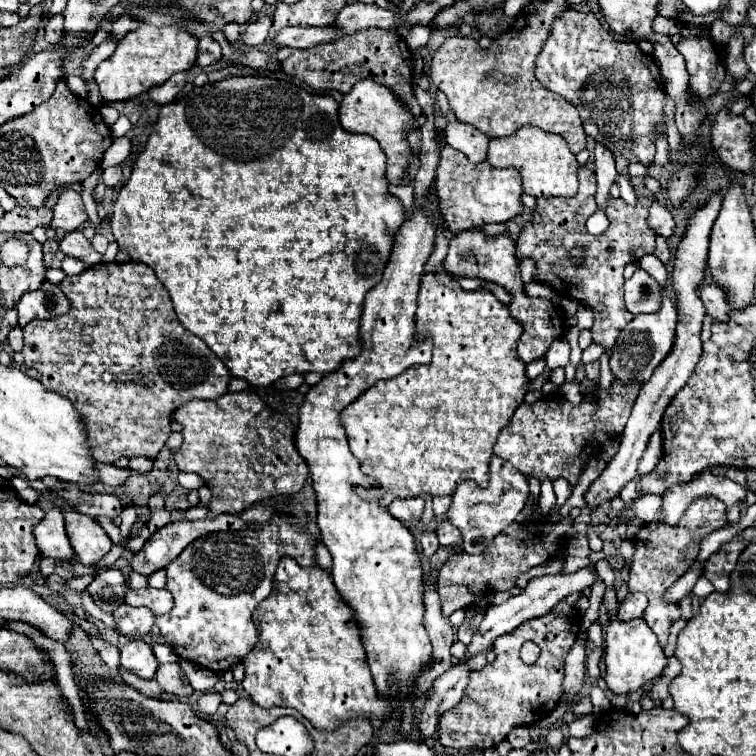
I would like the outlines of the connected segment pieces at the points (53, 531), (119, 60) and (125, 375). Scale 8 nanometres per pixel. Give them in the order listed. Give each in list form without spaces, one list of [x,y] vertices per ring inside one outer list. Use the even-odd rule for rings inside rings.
[[[52,508],[44,520],[40,520],[34,528],[36,546],[44,558],[54,560],[74,560],[74,550],[68,542],[66,530],[64,530],[64,516],[58,508]]]
[[[144,24],[138,30],[128,32],[124,40],[118,42],[114,54],[106,58],[94,74],[102,100],[126,102],[148,92],[150,88],[162,86],[172,74],[190,70],[194,66],[196,50],[198,50],[198,38],[194,38],[184,28],[174,26],[174,24],[164,26],[164,28],[154,28],[154,26]]]
[[[110,262],[110,264],[96,264],[88,270],[84,270],[84,274],[80,276],[66,276],[60,282],[60,288],[64,292],[64,296],[70,300],[70,310],[68,314],[60,316],[60,318],[52,318],[52,320],[34,320],[24,328],[24,348],[22,348],[22,356],[24,356],[24,364],[28,368],[36,368],[42,374],[42,384],[44,388],[68,398],[76,410],[84,416],[84,422],[88,426],[88,442],[92,446],[92,456],[96,462],[104,462],[104,464],[114,464],[118,458],[126,456],[144,456],[154,460],[156,454],[162,450],[162,446],[168,440],[168,434],[172,432],[170,422],[172,422],[172,414],[174,410],[178,410],[180,406],[184,406],[184,402],[190,402],[194,398],[204,398],[204,400],[216,400],[220,396],[224,396],[228,392],[228,382],[230,382],[230,372],[228,368],[222,364],[222,360],[206,346],[206,342],[202,342],[198,336],[192,336],[178,320],[174,308],[172,308],[172,300],[168,290],[164,288],[164,284],[156,278],[154,270],[148,268],[142,262]]]

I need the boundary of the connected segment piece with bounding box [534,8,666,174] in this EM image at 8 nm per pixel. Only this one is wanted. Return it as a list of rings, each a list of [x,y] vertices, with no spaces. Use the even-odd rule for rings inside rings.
[[[564,10],[564,14],[552,22],[550,34],[542,46],[540,56],[536,58],[534,74],[538,82],[566,98],[576,106],[580,112],[584,130],[596,142],[608,146],[616,158],[616,170],[622,174],[632,162],[640,162],[644,166],[652,164],[654,160],[654,128],[664,124],[662,110],[664,110],[664,88],[658,64],[652,56],[644,54],[638,44],[634,42],[616,42],[614,36],[604,30],[598,18],[592,12],[578,12],[578,10]]]

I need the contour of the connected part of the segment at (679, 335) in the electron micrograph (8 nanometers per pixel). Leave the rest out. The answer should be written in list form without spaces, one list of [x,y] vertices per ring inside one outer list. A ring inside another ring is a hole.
[[[718,194],[712,196],[712,200],[696,210],[696,214],[690,218],[688,228],[686,228],[686,236],[682,238],[678,252],[676,252],[676,264],[674,264],[674,274],[672,274],[672,286],[674,292],[678,296],[678,328],[676,328],[676,342],[672,352],[668,354],[668,358],[664,358],[664,362],[656,368],[656,374],[652,374],[652,378],[640,388],[640,394],[634,402],[632,414],[628,418],[628,424],[624,428],[624,434],[620,436],[620,450],[618,454],[608,462],[608,466],[604,468],[604,472],[590,484],[590,488],[586,490],[584,498],[590,510],[598,508],[602,502],[608,502],[612,498],[616,498],[622,490],[622,486],[630,480],[634,480],[636,468],[638,468],[638,460],[642,458],[646,446],[648,446],[648,438],[654,430],[660,428],[664,410],[668,406],[668,402],[672,400],[672,396],[684,386],[684,382],[690,378],[700,352],[702,352],[702,342],[700,342],[700,330],[702,330],[702,320],[706,316],[704,304],[700,300],[700,282],[704,280],[704,270],[706,270],[706,260],[708,260],[708,242],[710,242],[710,230],[712,224],[720,212],[720,202],[722,198]]]

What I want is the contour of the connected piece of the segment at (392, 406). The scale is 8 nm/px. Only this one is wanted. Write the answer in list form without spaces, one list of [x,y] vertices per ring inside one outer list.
[[[428,272],[422,276],[416,330],[420,338],[434,338],[432,362],[412,366],[396,378],[376,382],[340,414],[350,450],[360,460],[362,472],[380,482],[380,488],[358,488],[366,500],[380,500],[384,494],[394,494],[396,498],[454,494],[456,486],[464,480],[474,480],[480,488],[486,488],[490,478],[486,466],[490,464],[498,434],[510,424],[512,414],[528,392],[530,380],[526,378],[526,364],[516,356],[522,326],[492,292],[466,292],[458,280],[446,272]]]

